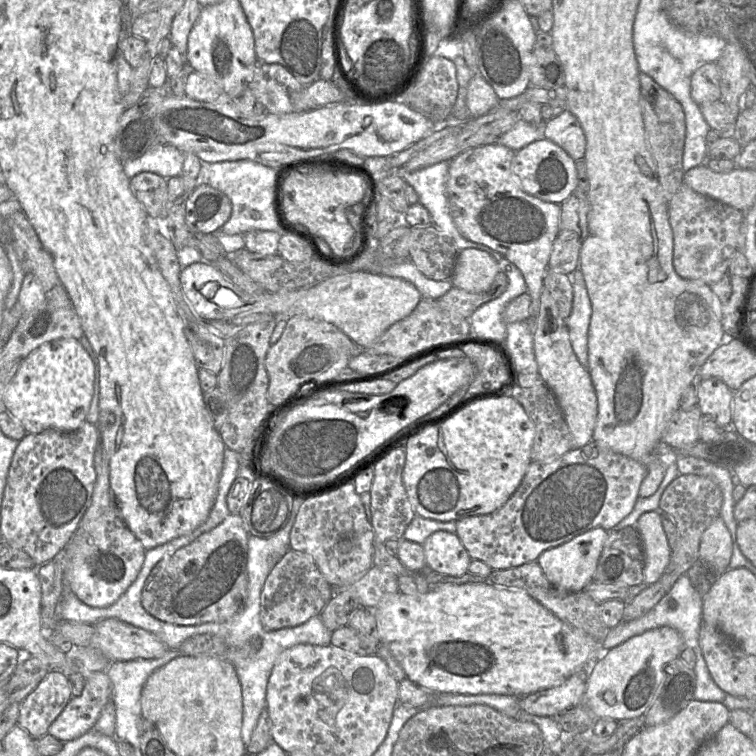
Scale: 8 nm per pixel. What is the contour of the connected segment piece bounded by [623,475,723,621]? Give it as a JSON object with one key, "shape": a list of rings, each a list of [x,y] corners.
{"shape":[[[679,475],[666,487],[660,498],[658,510],[668,514],[674,520],[678,531],[676,546],[670,549],[670,560],[661,577],[625,602],[623,621],[640,618],[649,612],[669,592],[680,576],[701,561],[698,555],[701,535],[715,519],[720,517],[722,503],[721,489],[708,477]]]}

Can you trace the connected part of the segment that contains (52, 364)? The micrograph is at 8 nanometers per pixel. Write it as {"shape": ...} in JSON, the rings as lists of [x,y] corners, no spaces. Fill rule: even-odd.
{"shape":[[[61,338],[45,342],[19,364],[4,392],[6,411],[23,426],[26,433],[38,434],[47,430],[72,432],[86,421],[94,393],[94,381],[94,363],[80,340]]]}

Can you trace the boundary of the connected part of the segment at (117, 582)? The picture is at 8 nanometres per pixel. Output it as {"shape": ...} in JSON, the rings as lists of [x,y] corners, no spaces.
{"shape":[[[115,506],[88,524],[80,523],[55,559],[59,559],[62,564],[65,587],[85,604],[104,608],[114,604],[135,581],[146,551]]]}

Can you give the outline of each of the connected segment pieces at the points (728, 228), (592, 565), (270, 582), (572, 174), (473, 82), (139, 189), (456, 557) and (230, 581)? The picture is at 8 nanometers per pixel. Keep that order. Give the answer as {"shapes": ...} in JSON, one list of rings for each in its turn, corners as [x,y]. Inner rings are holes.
{"shapes":[[[[683,184],[667,204],[668,221],[673,233],[673,267],[687,280],[698,280],[712,285],[728,273],[729,259],[734,251],[744,253],[743,212],[699,194]]],[[[602,528],[591,529],[559,546],[547,549],[537,559],[550,583],[561,591],[580,592],[593,581],[593,575],[608,537]]],[[[289,550],[268,574],[260,594],[260,618],[268,630],[292,627],[318,616],[336,589],[321,574],[312,556]]],[[[545,138],[516,151],[511,169],[524,192],[546,202],[561,204],[578,183],[575,161],[561,147]]],[[[475,74],[470,79],[466,92],[466,105],[469,117],[479,117],[494,109],[499,98],[492,86],[481,74]]],[[[142,172],[130,179],[131,189],[151,218],[165,218],[168,180],[152,172]]],[[[436,531],[422,543],[426,567],[449,576],[468,572],[472,560],[456,533]]],[[[230,514],[221,524],[189,545],[164,557],[150,571],[143,585],[141,603],[155,618],[176,625],[223,623],[244,609],[248,597],[249,533],[239,514]]]]}

